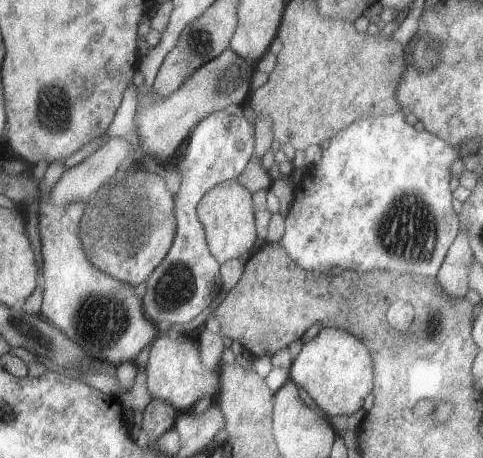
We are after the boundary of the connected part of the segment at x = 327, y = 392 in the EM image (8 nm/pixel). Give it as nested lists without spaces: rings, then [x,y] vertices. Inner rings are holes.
[[[323,329],[318,336],[304,345],[301,354],[296,358],[293,368],[290,371],[290,380],[294,380],[300,387],[303,387],[309,395],[314,399],[319,407],[325,409],[328,412],[328,416],[343,416],[354,415],[358,413],[364,405],[366,405],[366,397],[373,393],[376,385],[376,363],[375,357],[372,355],[371,349],[362,341],[359,337],[356,337],[353,333],[348,333],[344,329]]]

